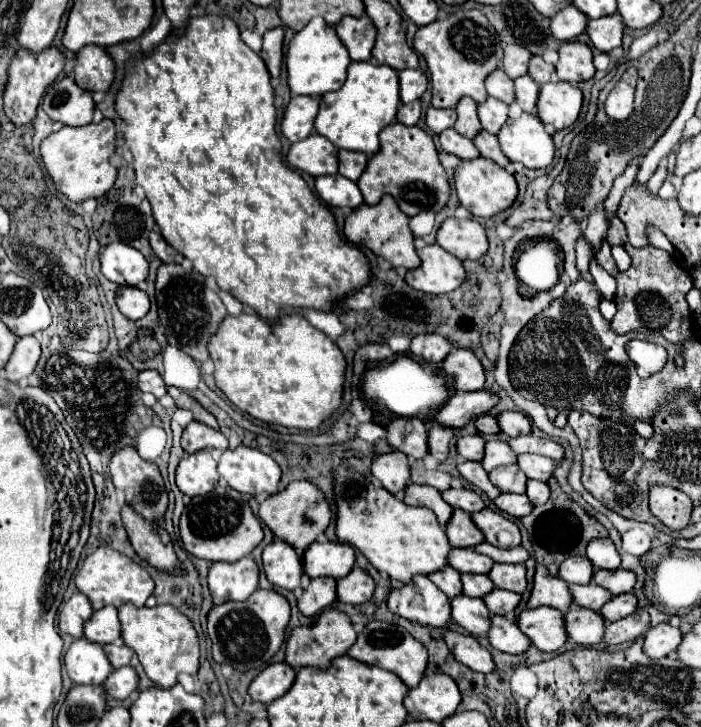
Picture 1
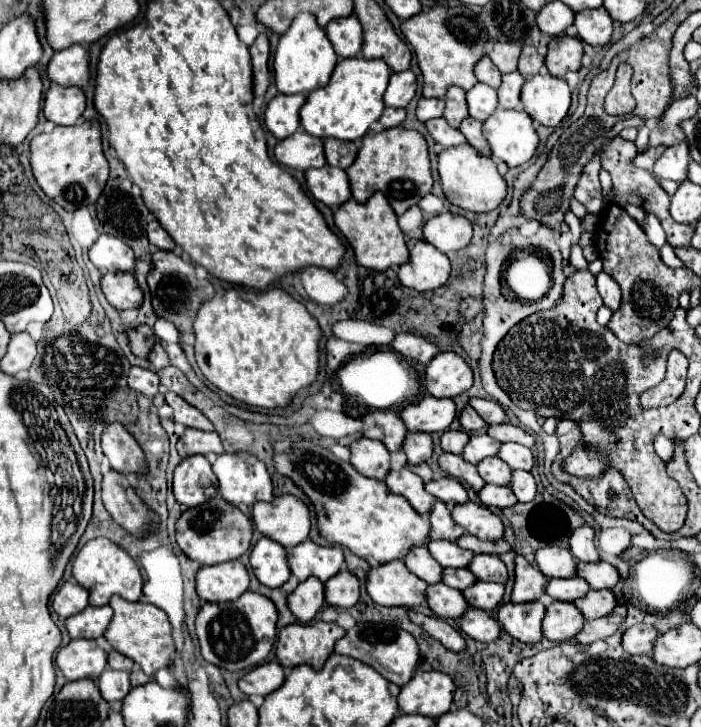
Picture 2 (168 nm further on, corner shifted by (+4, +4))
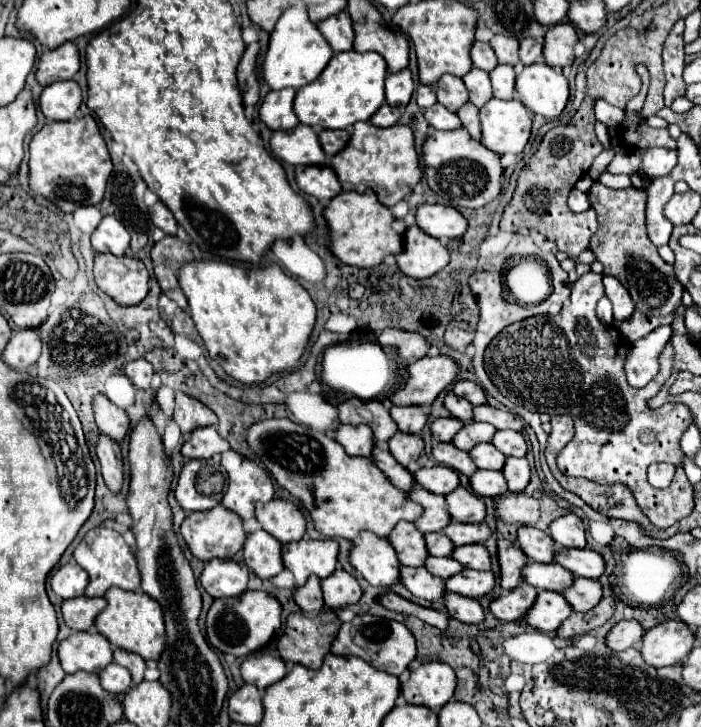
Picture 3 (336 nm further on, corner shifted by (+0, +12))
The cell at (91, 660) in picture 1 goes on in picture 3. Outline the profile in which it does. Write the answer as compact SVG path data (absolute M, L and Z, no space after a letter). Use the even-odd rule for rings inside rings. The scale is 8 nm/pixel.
M96 630L72 632L58 644L58 658L66 674L78 670L98 674L112 662L112 644Z

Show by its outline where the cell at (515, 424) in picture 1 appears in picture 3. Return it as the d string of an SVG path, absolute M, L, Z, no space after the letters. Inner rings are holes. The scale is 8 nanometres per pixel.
M458 380L454 386L452 386L452 392L460 398L466 398L468 402L472 402L474 406L478 404L486 404L486 394L484 390L476 384L476 382L470 382L470 380Z

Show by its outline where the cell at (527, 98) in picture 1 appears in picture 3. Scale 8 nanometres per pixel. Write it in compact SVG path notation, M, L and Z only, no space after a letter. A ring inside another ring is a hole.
M498 64L492 70L492 92L500 100L512 100L514 98L514 86L516 86L516 74L512 66Z

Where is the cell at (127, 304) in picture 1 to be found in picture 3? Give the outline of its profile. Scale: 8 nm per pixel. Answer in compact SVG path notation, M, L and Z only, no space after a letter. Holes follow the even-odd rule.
M106 252L94 258L96 286L122 306L134 306L146 298L148 278L144 262L132 256L114 256ZM142 288L146 294L142 294Z

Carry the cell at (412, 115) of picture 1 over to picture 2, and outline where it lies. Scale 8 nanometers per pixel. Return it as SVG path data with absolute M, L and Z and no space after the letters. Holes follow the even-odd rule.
M384 108L380 122L384 128L392 128L392 126L400 126L406 118L406 110L404 108Z

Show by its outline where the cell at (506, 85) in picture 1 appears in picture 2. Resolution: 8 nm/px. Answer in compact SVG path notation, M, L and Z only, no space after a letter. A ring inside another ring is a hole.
M484 56L484 58L476 64L474 74L476 74L478 82L484 82L484 84L496 88L496 90L498 90L500 84L502 84L502 74L500 74L500 70L492 64L492 60L488 60L488 56Z

